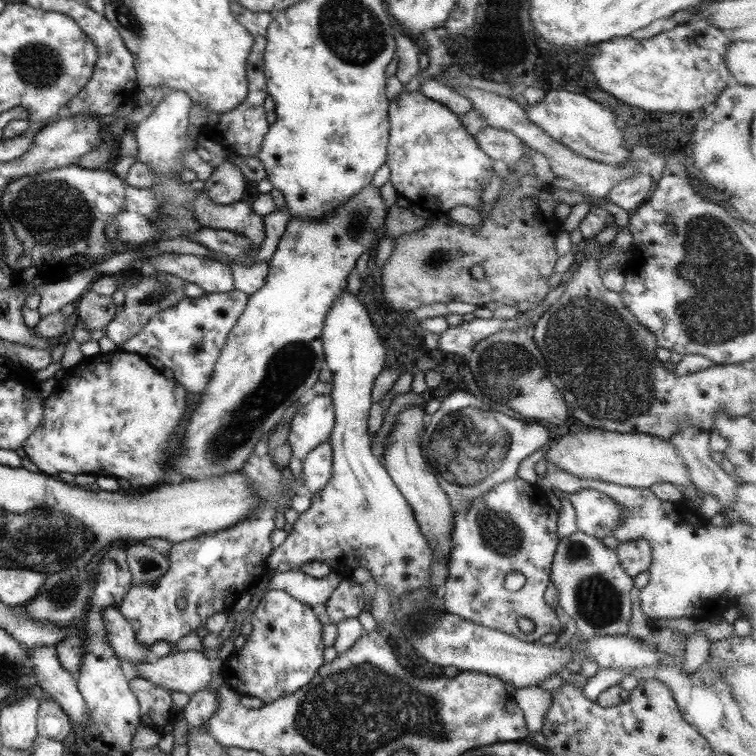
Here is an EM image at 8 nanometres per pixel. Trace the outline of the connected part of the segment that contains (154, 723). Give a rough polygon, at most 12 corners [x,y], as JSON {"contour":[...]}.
{"contour":[[142,677],[129,681],[143,729],[163,735],[182,712],[171,691]]}

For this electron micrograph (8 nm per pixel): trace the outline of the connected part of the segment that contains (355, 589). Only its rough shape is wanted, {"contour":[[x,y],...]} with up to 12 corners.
{"contour":[[349,576],[330,595],[326,611],[338,624],[365,609],[361,585]]}

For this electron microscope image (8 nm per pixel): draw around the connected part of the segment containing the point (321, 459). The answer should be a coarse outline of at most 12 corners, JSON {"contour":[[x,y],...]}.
{"contour":[[324,442],[302,461],[310,493],[330,481],[333,451]]}

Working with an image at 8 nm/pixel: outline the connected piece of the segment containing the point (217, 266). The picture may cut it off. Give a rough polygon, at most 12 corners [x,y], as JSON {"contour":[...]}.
{"contour":[[176,253],[145,260],[206,294],[234,290],[219,260]]}

